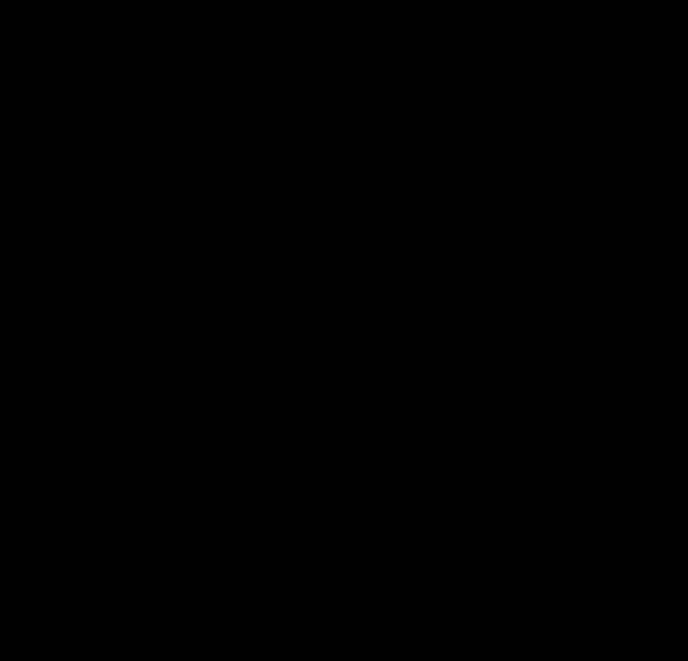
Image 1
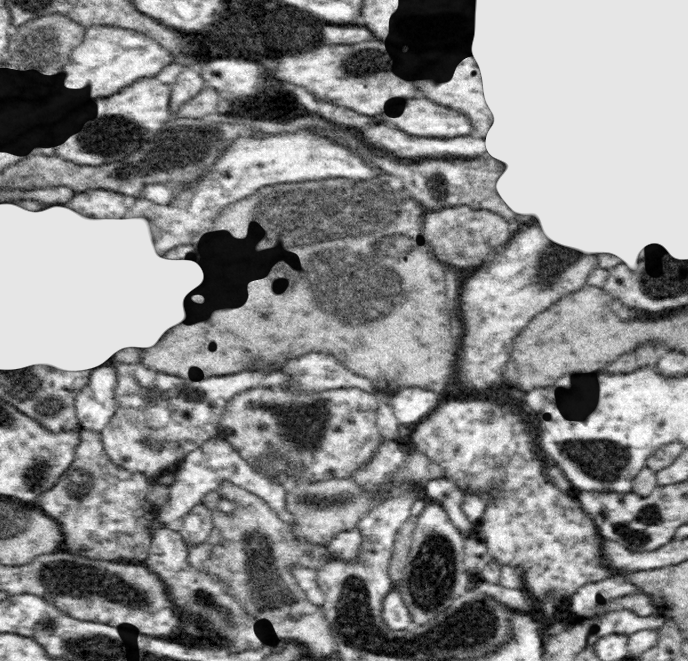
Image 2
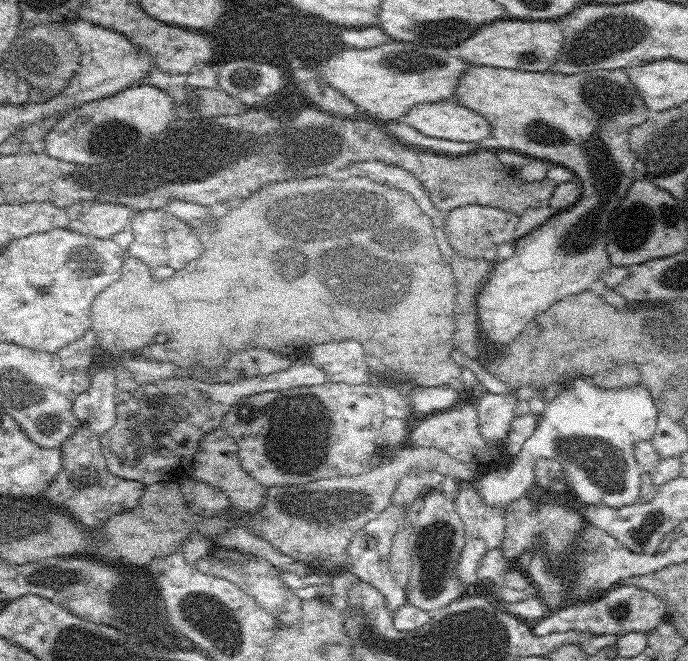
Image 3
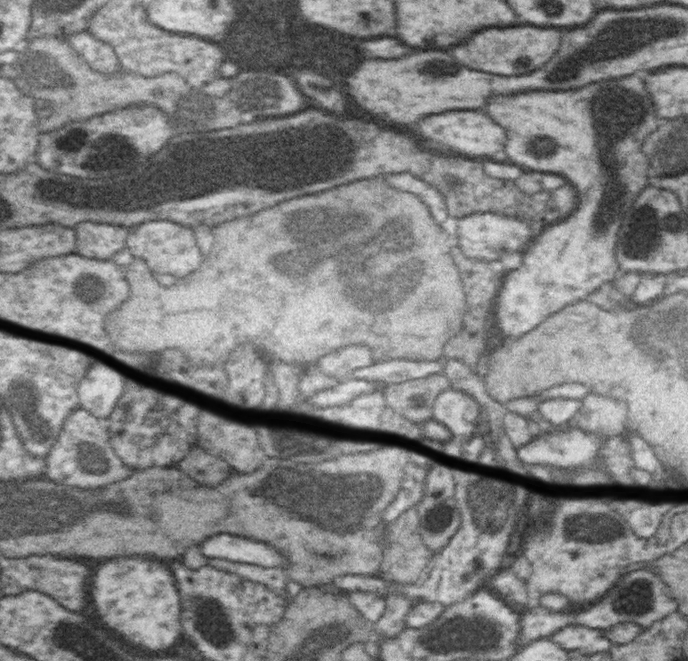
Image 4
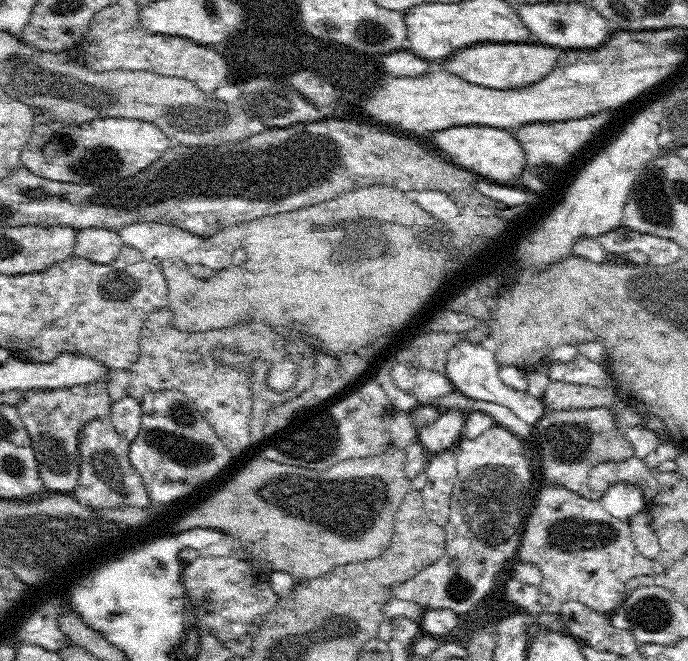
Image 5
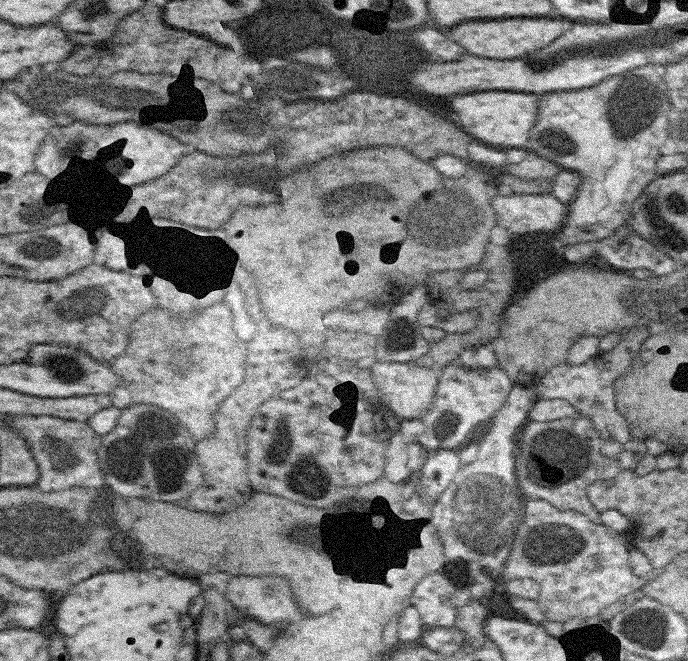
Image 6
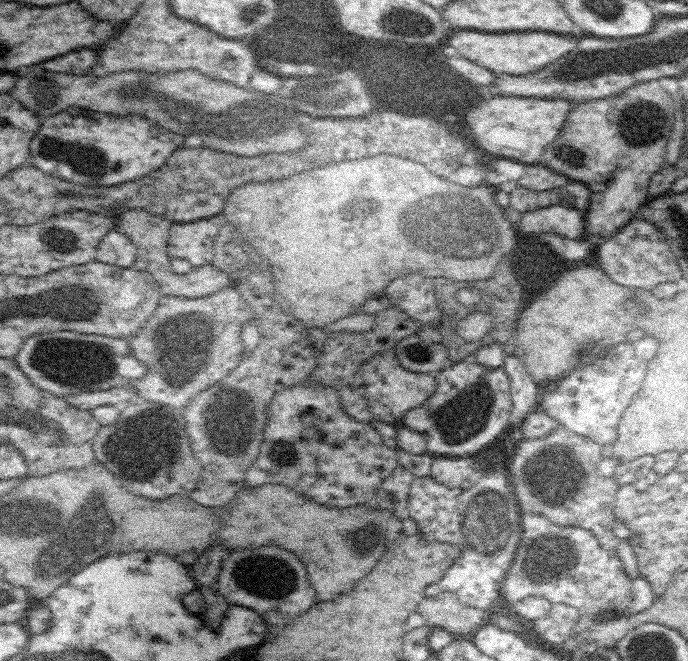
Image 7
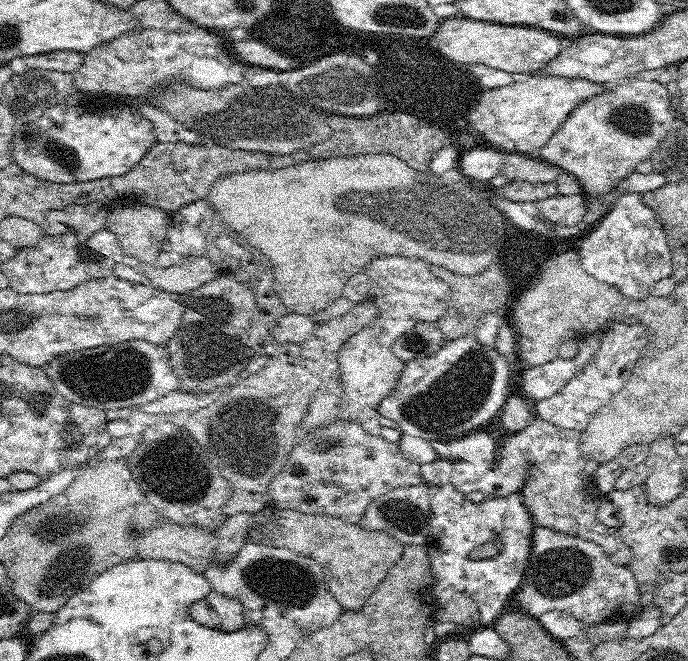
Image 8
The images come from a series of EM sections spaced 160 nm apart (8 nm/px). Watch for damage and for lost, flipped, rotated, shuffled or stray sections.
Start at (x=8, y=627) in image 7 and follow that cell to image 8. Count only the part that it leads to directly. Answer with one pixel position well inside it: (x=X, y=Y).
(x=4, y=657)

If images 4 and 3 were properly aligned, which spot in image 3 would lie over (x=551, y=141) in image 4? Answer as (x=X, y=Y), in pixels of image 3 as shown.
(x=552, y=135)

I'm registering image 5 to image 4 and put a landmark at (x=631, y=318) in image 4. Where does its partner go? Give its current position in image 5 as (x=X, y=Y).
(x=633, y=282)

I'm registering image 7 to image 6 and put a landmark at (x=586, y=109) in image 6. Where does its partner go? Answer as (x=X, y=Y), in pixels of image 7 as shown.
(x=588, y=120)

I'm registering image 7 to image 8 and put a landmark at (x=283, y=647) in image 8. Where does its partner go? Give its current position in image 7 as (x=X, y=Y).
(x=268, y=638)

